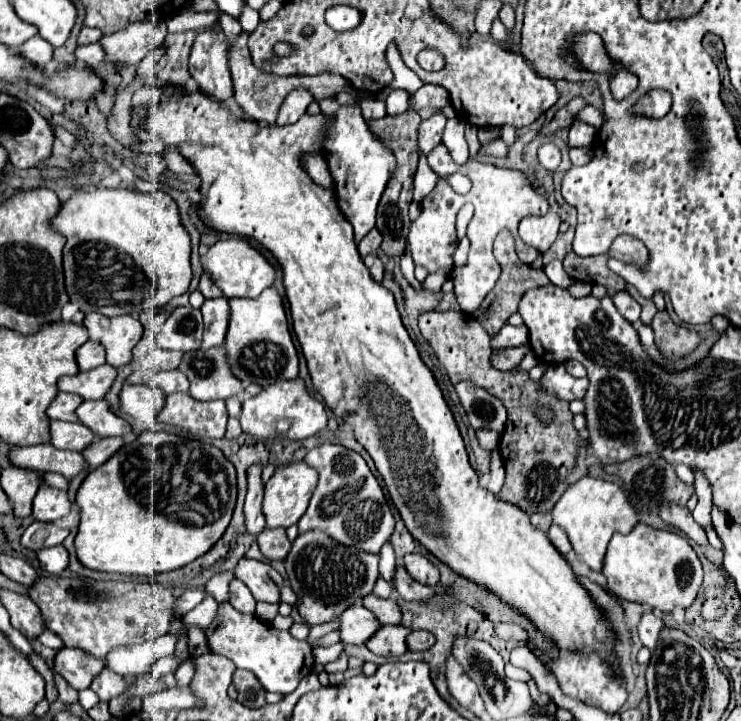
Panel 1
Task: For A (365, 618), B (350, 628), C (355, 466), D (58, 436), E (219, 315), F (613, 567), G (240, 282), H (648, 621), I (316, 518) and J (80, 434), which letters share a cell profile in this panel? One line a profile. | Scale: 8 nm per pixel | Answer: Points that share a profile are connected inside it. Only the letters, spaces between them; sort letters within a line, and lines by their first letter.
A B
C I
D J
E
F
G
H

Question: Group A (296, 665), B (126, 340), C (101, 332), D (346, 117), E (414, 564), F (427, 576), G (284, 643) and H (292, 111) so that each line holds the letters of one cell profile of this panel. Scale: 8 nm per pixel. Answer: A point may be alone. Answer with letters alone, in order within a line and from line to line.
A G
B C
D
E F
H

